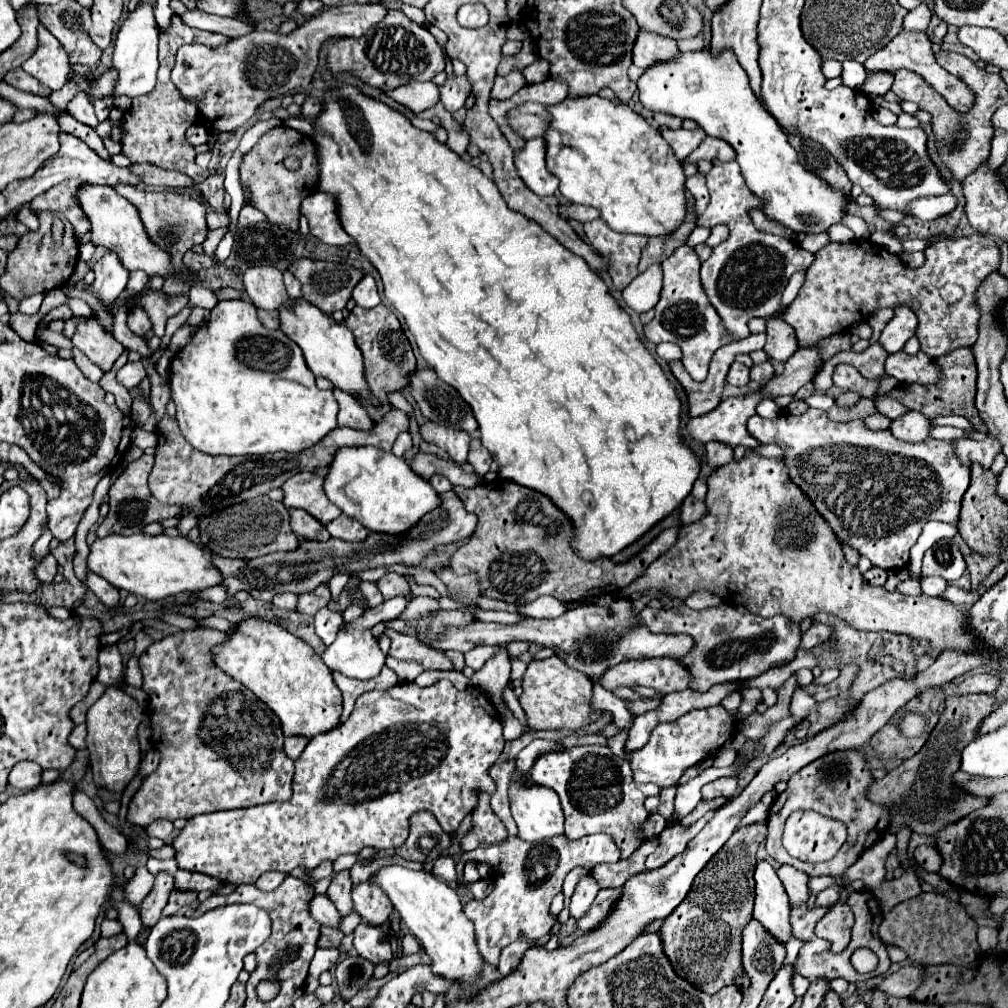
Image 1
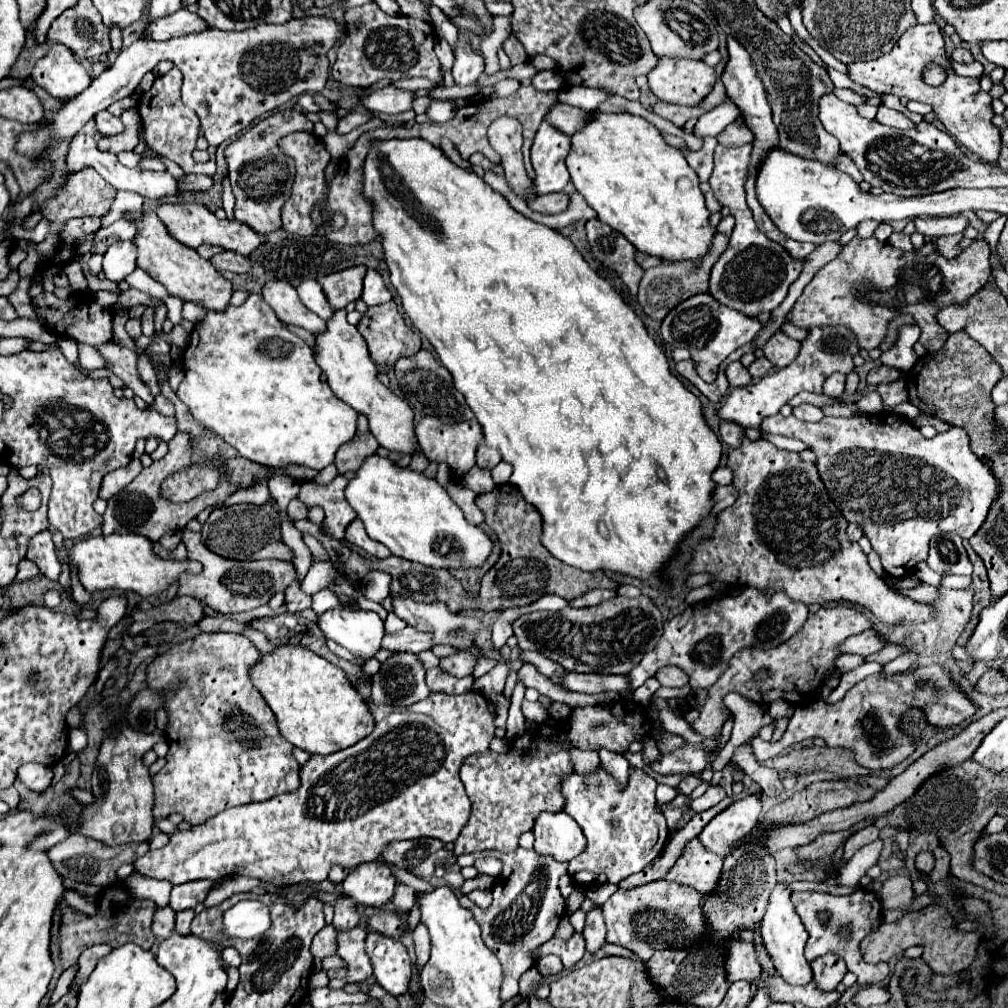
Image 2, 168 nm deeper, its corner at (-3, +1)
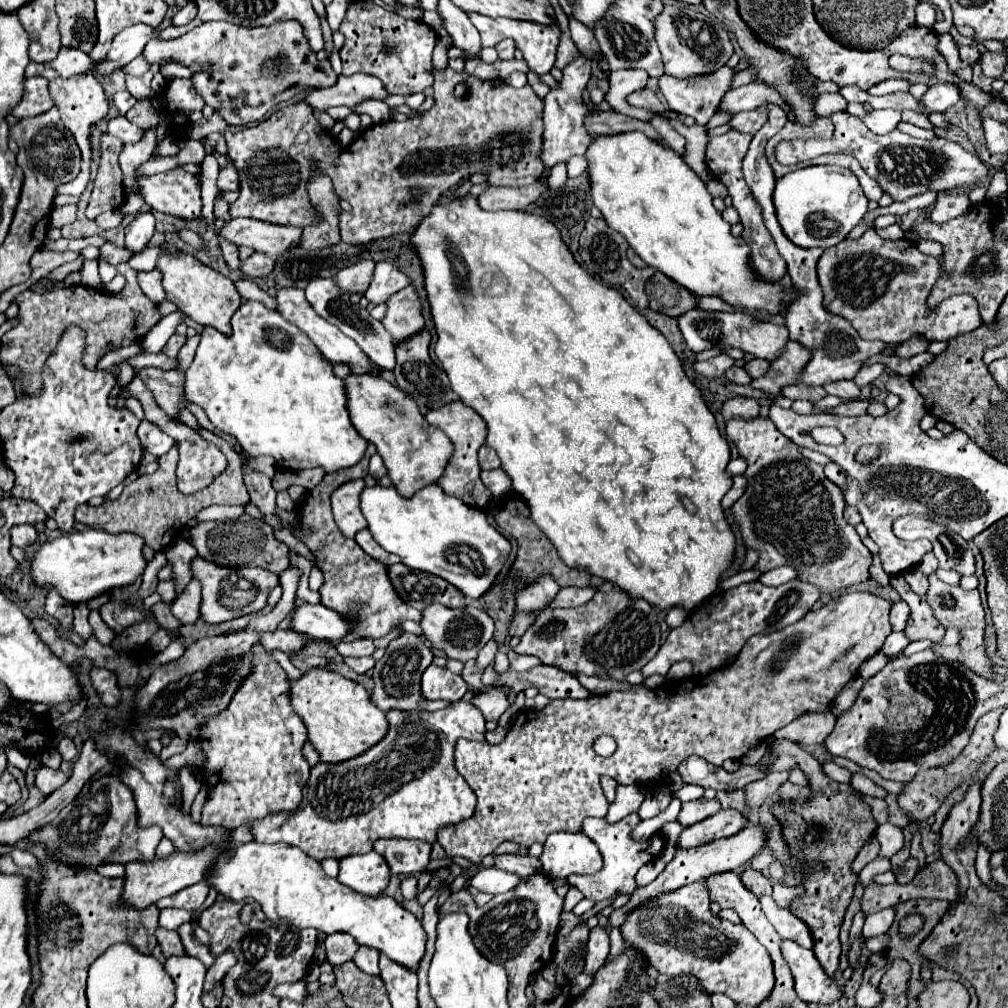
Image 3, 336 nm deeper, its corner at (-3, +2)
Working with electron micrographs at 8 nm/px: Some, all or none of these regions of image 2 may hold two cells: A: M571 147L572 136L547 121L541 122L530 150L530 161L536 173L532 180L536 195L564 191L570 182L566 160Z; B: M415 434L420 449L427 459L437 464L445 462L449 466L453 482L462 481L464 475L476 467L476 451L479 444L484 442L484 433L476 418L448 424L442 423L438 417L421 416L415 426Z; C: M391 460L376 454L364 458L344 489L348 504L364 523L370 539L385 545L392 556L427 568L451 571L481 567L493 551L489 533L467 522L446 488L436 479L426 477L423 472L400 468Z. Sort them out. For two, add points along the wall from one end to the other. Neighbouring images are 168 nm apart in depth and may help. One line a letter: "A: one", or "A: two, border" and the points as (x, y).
A: one
B: one
C: one

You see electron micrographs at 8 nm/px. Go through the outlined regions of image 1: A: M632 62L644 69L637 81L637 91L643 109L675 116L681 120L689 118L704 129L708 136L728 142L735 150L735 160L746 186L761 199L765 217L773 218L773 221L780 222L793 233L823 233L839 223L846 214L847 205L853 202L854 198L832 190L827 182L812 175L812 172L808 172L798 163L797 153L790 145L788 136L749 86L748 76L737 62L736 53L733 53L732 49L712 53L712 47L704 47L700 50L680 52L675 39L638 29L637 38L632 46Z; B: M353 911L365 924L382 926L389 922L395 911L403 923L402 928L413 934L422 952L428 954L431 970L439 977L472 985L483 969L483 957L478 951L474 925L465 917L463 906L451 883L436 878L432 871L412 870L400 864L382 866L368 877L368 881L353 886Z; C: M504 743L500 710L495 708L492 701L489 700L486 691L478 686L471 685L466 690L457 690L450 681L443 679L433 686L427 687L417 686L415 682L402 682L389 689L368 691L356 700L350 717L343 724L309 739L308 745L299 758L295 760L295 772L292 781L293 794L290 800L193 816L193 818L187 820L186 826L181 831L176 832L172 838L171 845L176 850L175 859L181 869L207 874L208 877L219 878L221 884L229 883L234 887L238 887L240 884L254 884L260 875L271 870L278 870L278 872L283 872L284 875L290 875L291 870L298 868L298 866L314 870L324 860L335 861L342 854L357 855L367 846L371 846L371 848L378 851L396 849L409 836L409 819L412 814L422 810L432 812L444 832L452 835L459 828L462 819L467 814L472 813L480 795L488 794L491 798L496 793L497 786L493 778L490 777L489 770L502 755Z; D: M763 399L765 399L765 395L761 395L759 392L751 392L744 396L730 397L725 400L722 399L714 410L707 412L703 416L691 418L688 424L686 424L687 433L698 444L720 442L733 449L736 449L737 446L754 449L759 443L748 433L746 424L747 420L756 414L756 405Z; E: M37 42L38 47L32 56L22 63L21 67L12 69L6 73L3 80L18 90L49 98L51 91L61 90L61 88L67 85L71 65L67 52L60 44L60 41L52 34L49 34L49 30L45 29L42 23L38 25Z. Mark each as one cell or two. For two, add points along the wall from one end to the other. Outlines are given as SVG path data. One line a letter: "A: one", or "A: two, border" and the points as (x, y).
A: two, border (679, 51), (676, 55), (669, 58), (654, 61), (644, 69)
B: two, border (367, 881), (376, 884), (381, 889), (394, 910)
C: one
D: one
E: two, border (20, 67), (36, 79), (51, 90)

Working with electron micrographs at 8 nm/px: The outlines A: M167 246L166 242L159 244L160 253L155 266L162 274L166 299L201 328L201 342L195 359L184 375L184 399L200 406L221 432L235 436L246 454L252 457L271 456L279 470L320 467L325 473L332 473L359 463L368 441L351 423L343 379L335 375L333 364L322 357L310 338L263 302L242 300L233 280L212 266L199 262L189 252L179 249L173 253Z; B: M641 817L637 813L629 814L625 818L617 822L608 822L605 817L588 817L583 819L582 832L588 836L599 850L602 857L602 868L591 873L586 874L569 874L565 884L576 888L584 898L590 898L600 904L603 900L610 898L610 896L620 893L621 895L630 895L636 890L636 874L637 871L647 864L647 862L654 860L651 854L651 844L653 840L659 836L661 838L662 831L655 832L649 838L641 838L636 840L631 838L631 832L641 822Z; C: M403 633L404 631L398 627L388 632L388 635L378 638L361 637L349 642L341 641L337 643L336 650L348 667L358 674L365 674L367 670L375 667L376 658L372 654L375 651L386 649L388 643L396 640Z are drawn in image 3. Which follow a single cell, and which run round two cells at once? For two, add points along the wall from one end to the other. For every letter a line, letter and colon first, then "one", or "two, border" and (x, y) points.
A: two, border (243, 300), (230, 317), (231, 330), (229, 332), (222, 333), (208, 325), (201, 328)
B: one
C: two, border (371, 655), (347, 655), (343, 657)

